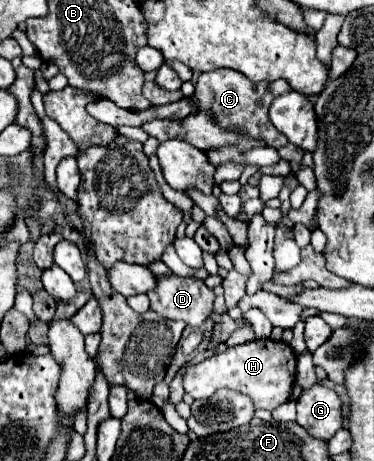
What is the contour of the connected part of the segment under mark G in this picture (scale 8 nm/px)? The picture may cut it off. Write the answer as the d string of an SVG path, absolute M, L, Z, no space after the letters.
M314 384L298 398L296 422L312 432L312 436L330 440L344 424L340 396L328 386Z

